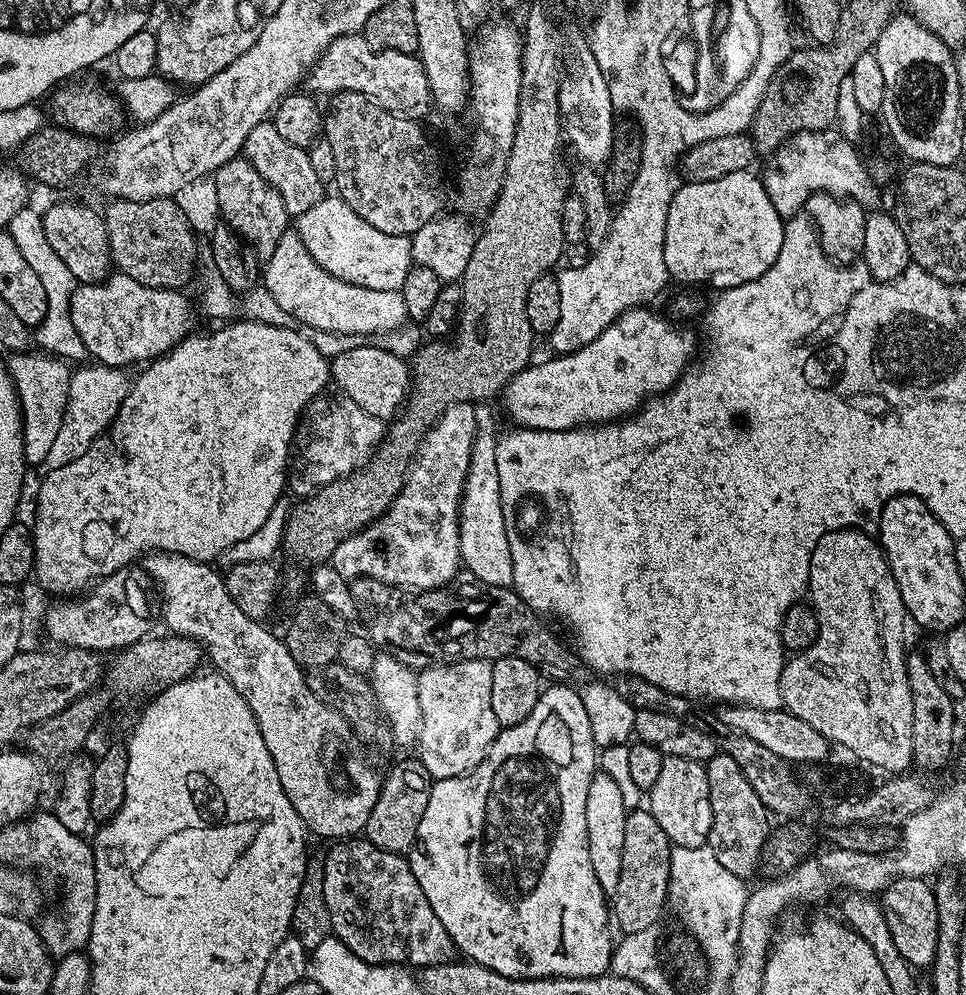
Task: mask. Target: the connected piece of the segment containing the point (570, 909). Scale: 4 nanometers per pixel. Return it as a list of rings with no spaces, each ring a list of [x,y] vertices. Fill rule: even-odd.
[[[572,686],[548,687],[541,691],[538,702],[534,710],[530,710],[528,717],[518,722],[518,726],[510,726],[497,734],[486,758],[473,772],[433,783],[430,802],[426,802],[422,822],[418,822],[416,841],[412,843],[406,856],[410,870],[414,870],[414,878],[418,878],[418,886],[422,886],[422,894],[426,894],[426,902],[434,906],[438,922],[446,926],[446,934],[450,934],[457,949],[461,953],[464,951],[463,955],[469,961],[476,961],[512,979],[546,979],[557,976],[584,979],[607,973],[612,966],[614,939],[608,933],[610,904],[600,888],[598,878],[594,878],[594,866],[590,862],[590,846],[586,834],[586,794],[598,771],[598,749],[590,730],[590,718],[586,714],[583,695],[579,691],[575,692],[572,689],[575,687]]]

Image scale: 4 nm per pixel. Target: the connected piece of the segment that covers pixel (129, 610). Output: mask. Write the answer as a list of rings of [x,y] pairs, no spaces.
[[[139,567],[121,568],[95,581],[79,598],[57,599],[52,602],[56,604],[44,612],[45,634],[56,643],[53,645],[65,649],[84,648],[101,654],[115,653],[145,639],[149,635],[148,619],[152,616],[148,609],[148,592],[144,589],[145,580],[145,573]]]

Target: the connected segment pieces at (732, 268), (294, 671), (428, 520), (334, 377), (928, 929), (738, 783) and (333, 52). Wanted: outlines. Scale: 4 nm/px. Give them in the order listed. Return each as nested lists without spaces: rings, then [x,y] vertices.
[[[745,170],[710,182],[684,182],[677,188],[670,202],[670,214],[666,214],[664,239],[666,270],[673,281],[681,280],[684,286],[709,284],[715,290],[723,290],[757,280],[774,266],[774,258],[778,258],[778,250],[782,250],[785,217],[774,210],[774,202],[770,202],[770,194],[766,194],[763,179],[754,173]]]
[[[154,552],[143,557],[143,571],[149,581],[156,580],[156,588],[160,591],[164,624],[168,627],[165,629],[189,641],[197,640],[208,651],[213,666],[217,668],[213,669],[222,674],[236,693],[242,694],[244,704],[250,706],[254,714],[262,742],[266,742],[266,750],[270,750],[269,757],[274,758],[282,790],[286,798],[290,798],[290,806],[298,810],[298,818],[305,829],[313,837],[325,836],[328,842],[363,833],[366,818],[370,818],[370,810],[374,810],[374,802],[378,802],[381,773],[376,773],[370,765],[364,764],[362,757],[348,752],[349,725],[340,719],[333,708],[322,703],[314,690],[310,690],[305,669],[290,654],[283,639],[264,628],[268,626],[261,621],[252,620],[238,610],[234,598],[230,598],[226,590],[223,575],[219,571],[216,573],[212,567],[211,563],[191,560],[173,552]]]
[[[475,403],[452,404],[440,415],[438,422],[422,438],[416,456],[408,468],[408,477],[404,479],[404,488],[394,498],[391,506],[372,524],[347,536],[334,550],[330,563],[334,570],[338,570],[338,574],[346,578],[369,576],[392,584],[396,590],[431,590],[442,588],[455,580],[462,564],[459,552],[460,499],[471,462],[471,447],[475,442],[475,408]]]
[[[362,342],[357,348],[351,348],[350,350],[340,352],[336,356],[331,357],[330,380],[333,385],[337,384],[337,386],[340,387],[337,389],[339,389],[343,395],[348,396],[354,402],[358,402],[358,406],[362,406],[362,410],[366,410],[366,414],[388,422],[403,408],[404,402],[408,398],[410,368],[406,363],[405,357],[396,356],[392,352],[387,352],[382,346],[376,345],[375,348],[372,342]]]
[[[900,876],[879,893],[878,899],[886,926],[890,926],[890,938],[894,938],[894,946],[898,946],[898,954],[902,954],[913,969],[931,969],[938,950],[938,902],[933,885],[924,878]]]
[[[717,751],[714,758],[710,758],[706,765],[706,778],[710,782],[710,810],[712,821],[710,822],[710,834],[707,846],[714,850],[718,861],[730,870],[731,874],[741,878],[748,875],[760,864],[760,855],[765,855],[766,845],[770,840],[768,832],[768,819],[770,813],[768,807],[754,794],[754,786],[746,782],[746,774],[734,758],[730,758],[724,752]]]
[[[363,34],[340,36],[330,42],[330,46],[321,52],[316,63],[308,69],[306,84],[313,88],[313,93],[357,92],[370,97],[386,110],[409,118],[426,115],[432,104],[426,70],[420,65],[419,55],[398,50],[378,52],[368,45]]]

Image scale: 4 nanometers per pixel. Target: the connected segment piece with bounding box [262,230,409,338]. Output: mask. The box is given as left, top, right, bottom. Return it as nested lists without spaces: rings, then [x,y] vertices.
[[[295,230],[284,232],[274,250],[266,257],[262,268],[262,286],[270,290],[274,302],[278,302],[278,306],[282,306],[293,321],[301,320],[308,330],[372,338],[375,332],[387,334],[409,319],[406,302],[402,302],[399,291],[366,289],[327,273],[310,256],[310,251],[306,250]]]

